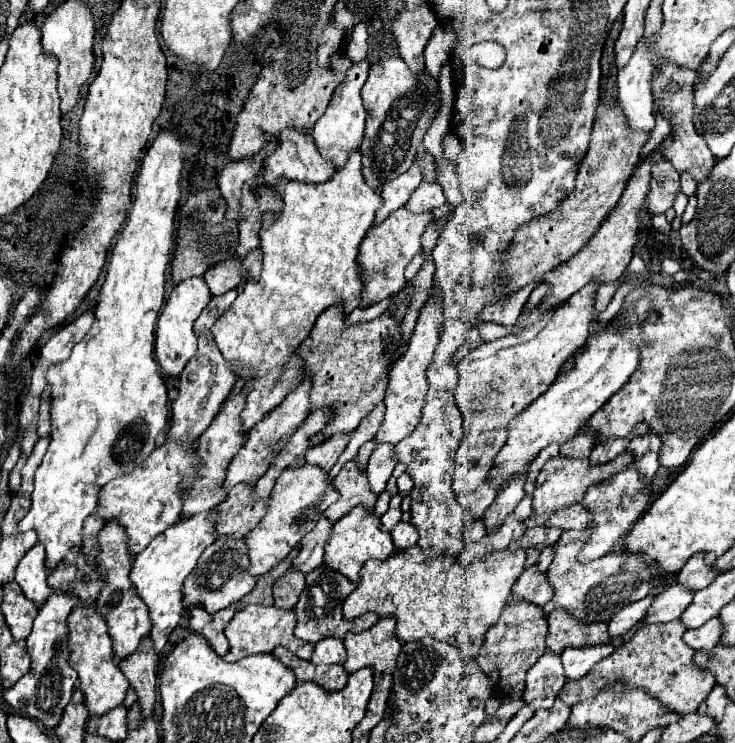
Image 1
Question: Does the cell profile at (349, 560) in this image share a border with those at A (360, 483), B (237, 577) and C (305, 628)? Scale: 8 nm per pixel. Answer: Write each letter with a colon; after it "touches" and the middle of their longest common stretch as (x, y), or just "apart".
A: touches (351, 510)
B: apart
C: touches (339, 573)

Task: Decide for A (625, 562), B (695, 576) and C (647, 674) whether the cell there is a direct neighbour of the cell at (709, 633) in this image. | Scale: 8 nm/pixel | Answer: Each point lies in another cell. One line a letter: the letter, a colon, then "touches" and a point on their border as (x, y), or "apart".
A: apart
B: apart
C: touches (686, 643)

